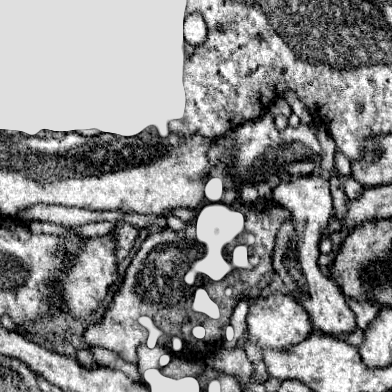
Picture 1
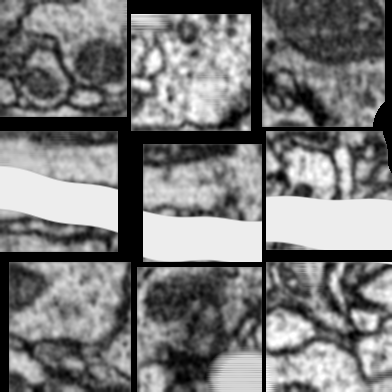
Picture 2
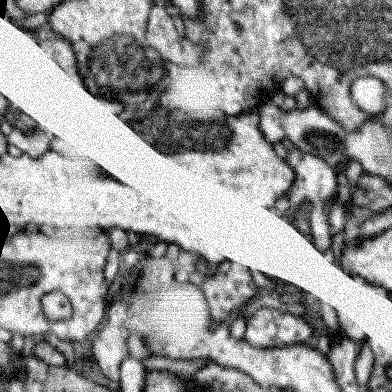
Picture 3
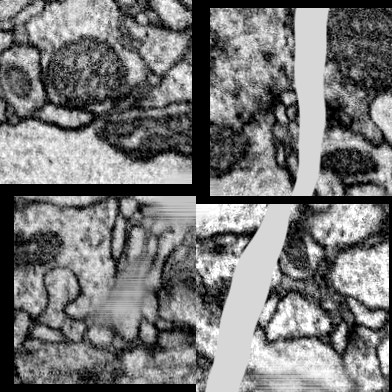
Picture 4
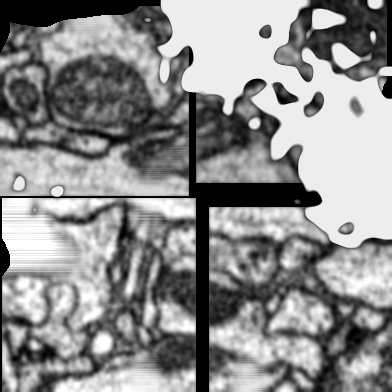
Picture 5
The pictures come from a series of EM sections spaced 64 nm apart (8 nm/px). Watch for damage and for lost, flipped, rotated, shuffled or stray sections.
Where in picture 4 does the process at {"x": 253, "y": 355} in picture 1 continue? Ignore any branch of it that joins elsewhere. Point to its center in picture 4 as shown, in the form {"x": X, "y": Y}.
{"x": 295, "y": 316}

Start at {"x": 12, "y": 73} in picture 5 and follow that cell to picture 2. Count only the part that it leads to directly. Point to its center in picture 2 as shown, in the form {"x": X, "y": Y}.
{"x": 45, "y": 83}

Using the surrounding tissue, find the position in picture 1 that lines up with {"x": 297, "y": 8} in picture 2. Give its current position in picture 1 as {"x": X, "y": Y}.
{"x": 304, "y": 22}

